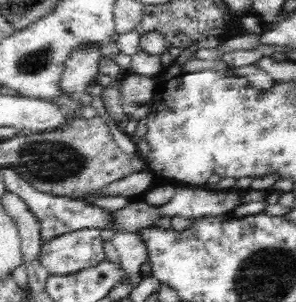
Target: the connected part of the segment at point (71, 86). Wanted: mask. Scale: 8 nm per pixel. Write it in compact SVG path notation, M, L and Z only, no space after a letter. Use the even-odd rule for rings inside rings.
M82 45L75 48L65 62L59 88L66 96L81 96L85 88L94 83L99 75L99 62L103 56L99 45Z

